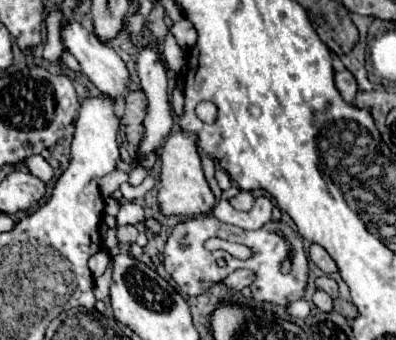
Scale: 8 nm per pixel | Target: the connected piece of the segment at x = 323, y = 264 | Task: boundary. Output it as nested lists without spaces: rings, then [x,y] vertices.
[[[310,246],[310,260],[326,274],[334,274],[338,272],[336,268],[336,262],[328,256],[328,252],[322,248],[322,246]]]

